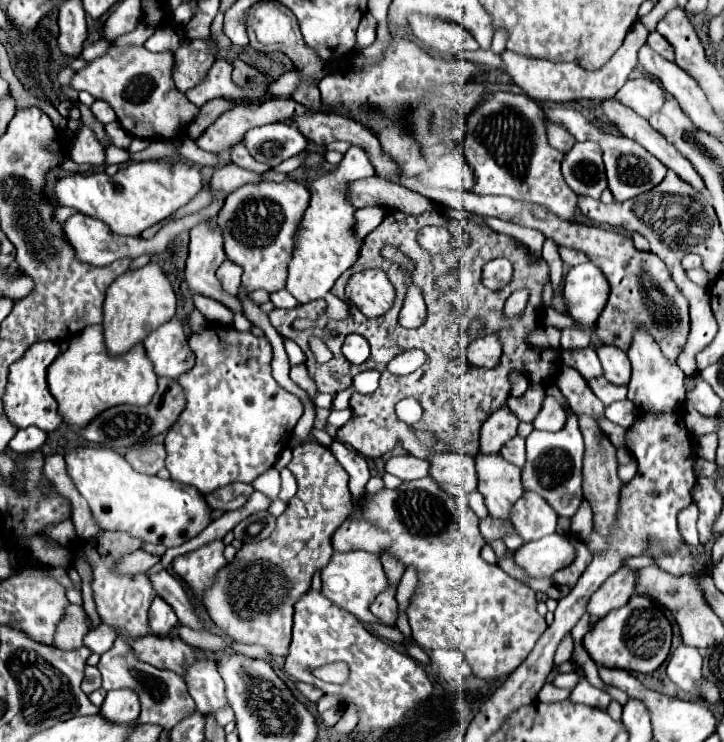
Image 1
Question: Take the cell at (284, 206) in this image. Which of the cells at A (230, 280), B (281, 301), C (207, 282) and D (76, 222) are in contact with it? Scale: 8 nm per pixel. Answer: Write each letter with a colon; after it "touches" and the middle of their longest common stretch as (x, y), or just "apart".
A: touches (240, 268)
B: touches (276, 291)
C: touches (221, 237)
D: touches (221, 206)

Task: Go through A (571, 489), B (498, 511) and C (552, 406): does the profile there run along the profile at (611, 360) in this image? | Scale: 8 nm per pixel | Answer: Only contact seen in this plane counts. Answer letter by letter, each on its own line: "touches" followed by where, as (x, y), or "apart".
A: apart
B: apart
C: apart

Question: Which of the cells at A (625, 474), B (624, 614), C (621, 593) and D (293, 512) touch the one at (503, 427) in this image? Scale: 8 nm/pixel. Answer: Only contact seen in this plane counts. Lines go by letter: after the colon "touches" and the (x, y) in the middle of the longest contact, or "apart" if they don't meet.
A: apart
B: apart
C: apart
D: apart

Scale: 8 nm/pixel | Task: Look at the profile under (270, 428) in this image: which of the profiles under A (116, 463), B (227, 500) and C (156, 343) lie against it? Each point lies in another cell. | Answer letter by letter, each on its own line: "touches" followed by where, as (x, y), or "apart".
A: touches (189, 485)
B: touches (229, 484)
C: touches (192, 352)

